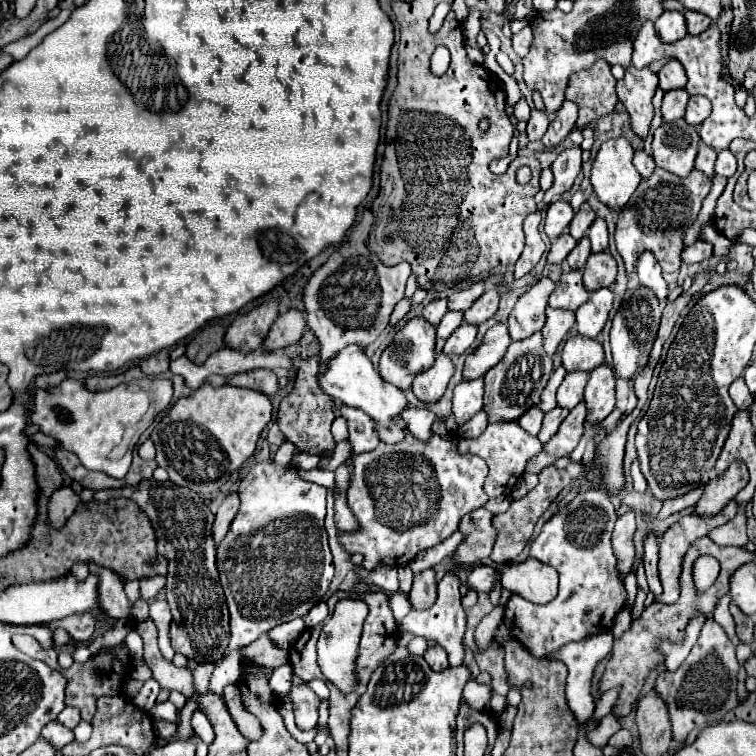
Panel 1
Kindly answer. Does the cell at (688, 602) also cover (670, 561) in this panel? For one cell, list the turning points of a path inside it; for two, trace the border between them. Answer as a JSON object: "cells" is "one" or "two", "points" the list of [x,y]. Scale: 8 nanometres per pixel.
{"cells":"two","points":[[655,602],[671,605],[671,603],[676,603],[679,600],[680,574],[685,553],[697,539],[707,536]]}

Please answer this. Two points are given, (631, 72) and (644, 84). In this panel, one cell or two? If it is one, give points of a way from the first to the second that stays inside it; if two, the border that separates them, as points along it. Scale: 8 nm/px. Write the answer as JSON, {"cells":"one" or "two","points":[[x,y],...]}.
{"cells":"one","points":[[643,73]]}

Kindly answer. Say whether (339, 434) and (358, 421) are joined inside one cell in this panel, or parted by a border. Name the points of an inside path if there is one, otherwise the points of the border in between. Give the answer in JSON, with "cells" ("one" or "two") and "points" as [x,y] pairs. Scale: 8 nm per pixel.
{"cells":"two","points":[[339,414],[347,420],[349,426],[348,440]]}

